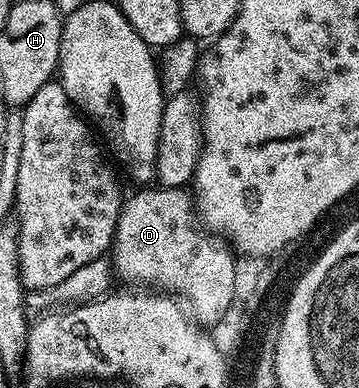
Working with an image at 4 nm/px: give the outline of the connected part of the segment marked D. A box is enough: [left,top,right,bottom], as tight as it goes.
[110,186,237,323]

